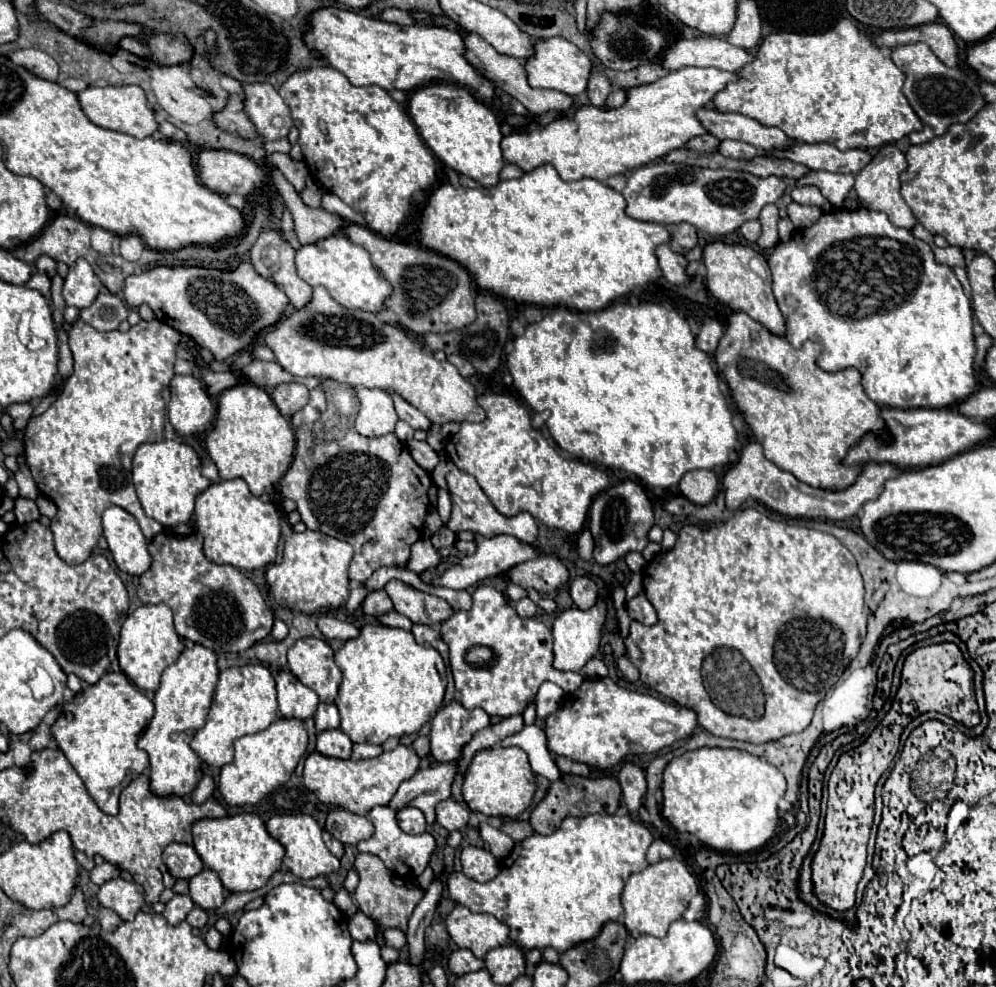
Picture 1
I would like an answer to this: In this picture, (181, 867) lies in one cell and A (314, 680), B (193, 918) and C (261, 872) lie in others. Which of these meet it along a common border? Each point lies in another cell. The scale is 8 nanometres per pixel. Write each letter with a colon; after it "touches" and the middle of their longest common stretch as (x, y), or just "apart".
A: apart
B: apart
C: touches (198, 855)

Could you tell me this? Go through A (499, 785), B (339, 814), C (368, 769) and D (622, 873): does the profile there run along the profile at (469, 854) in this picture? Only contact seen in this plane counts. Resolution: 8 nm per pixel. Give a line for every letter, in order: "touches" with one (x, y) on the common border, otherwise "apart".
A: apart
B: apart
C: apart
D: touches (480, 881)

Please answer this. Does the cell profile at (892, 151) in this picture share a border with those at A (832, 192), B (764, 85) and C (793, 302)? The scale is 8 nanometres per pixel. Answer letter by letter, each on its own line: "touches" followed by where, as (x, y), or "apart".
A: touches (853, 183)
B: touches (887, 143)
C: touches (887, 216)

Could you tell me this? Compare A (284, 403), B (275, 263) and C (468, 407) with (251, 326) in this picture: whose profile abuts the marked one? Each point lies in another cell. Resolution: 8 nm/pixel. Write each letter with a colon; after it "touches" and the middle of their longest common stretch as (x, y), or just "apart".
A: apart
B: touches (269, 279)
C: touches (272, 325)

